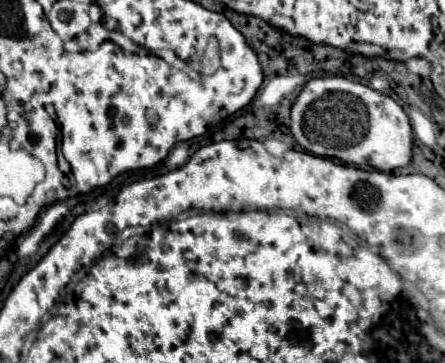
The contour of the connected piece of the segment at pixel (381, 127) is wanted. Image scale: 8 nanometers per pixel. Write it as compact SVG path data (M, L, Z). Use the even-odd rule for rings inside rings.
M346 77L310 79L292 105L290 131L304 151L318 157L338 159L346 165L370 165L378 171L392 171L406 167L412 159L412 127L404 109L392 97Z

